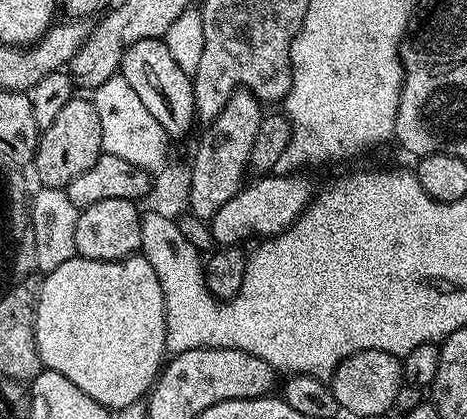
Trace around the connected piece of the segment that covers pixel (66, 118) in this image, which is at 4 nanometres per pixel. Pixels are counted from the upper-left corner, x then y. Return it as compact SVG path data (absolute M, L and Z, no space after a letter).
M76 95L69 103L65 103L57 119L53 119L53 123L49 123L44 131L33 162L33 170L39 176L40 186L66 190L67 185L77 179L77 175L89 171L89 167L97 163L99 154L103 152L101 118L97 116L97 107L94 100L87 98L86 101L82 96Z

